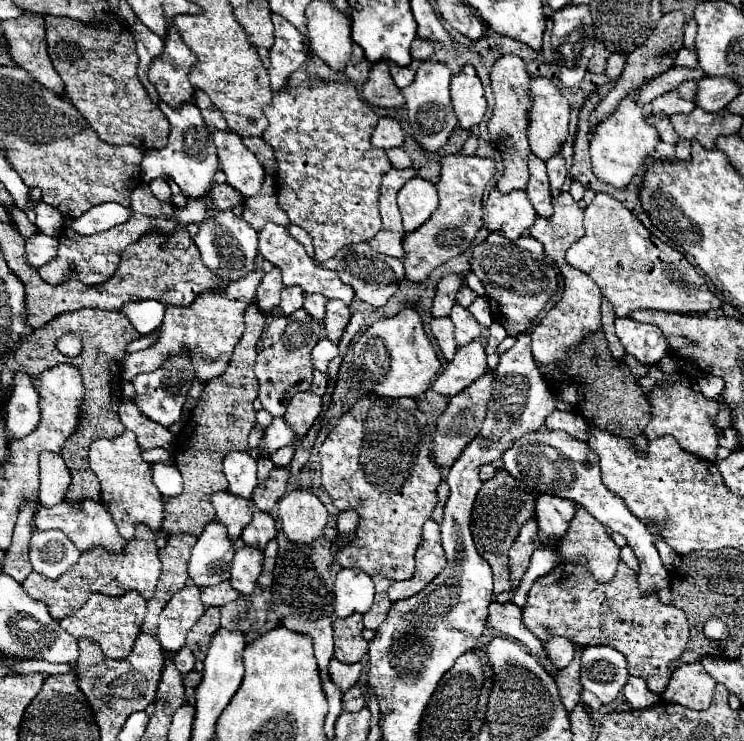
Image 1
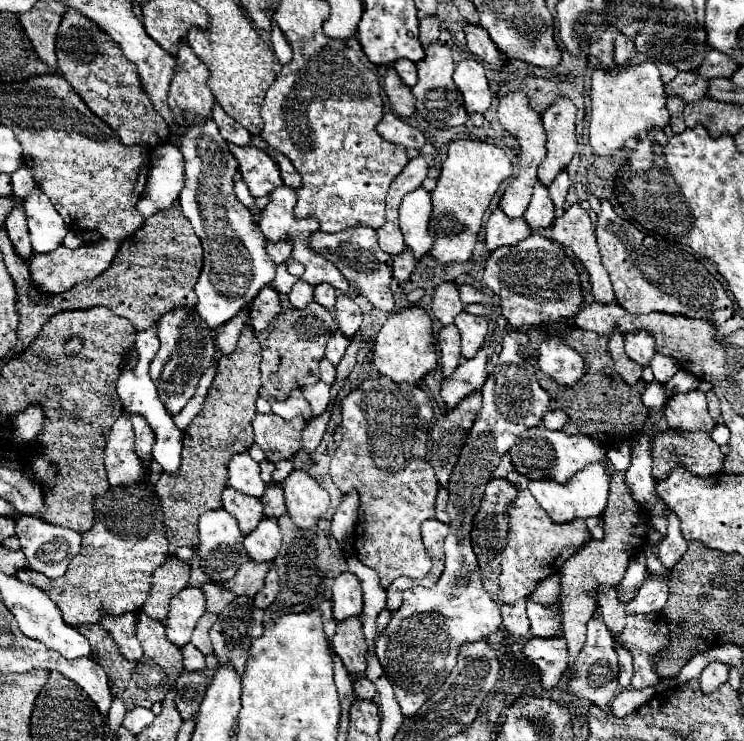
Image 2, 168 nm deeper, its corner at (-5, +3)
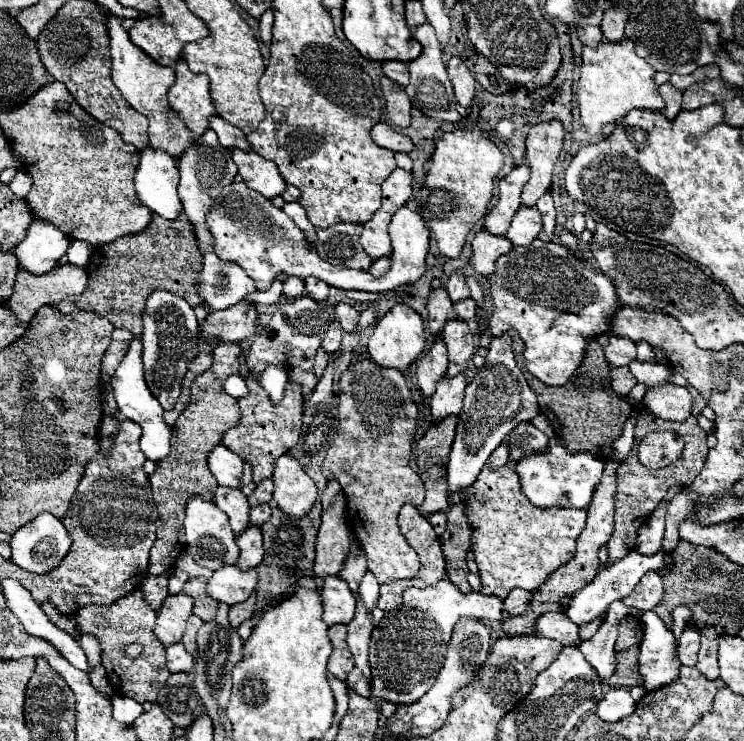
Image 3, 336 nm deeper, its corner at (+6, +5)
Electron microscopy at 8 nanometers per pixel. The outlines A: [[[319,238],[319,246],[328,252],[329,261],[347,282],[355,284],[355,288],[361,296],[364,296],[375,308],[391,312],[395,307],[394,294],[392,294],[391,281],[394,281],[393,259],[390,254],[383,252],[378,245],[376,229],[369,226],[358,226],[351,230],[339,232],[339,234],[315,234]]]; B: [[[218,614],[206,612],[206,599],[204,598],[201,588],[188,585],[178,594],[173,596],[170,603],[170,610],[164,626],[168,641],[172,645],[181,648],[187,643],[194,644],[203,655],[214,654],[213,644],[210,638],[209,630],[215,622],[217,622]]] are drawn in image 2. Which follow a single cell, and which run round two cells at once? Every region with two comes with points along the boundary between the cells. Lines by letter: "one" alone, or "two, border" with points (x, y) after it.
A: one
B: two, border (206, 613), (196, 622), (192, 630), (190, 642)

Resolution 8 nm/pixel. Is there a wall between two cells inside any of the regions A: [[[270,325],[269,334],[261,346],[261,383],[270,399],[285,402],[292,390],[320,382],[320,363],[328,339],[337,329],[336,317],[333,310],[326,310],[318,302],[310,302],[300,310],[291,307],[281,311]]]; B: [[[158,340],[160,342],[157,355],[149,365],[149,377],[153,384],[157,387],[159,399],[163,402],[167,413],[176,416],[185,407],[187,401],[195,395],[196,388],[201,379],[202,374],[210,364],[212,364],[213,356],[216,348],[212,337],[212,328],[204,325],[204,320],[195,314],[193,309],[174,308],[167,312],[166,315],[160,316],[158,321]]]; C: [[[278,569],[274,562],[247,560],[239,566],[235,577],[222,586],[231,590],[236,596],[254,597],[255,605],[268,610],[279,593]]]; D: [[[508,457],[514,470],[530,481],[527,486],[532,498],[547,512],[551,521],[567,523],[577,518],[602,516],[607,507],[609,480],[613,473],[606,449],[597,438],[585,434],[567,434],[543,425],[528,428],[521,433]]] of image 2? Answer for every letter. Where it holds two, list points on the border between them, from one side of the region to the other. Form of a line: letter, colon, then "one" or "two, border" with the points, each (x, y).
A: one
B: one
C: two, border (270, 563), (262, 587), (254, 597)
D: two, border (611, 469), (599, 462), (590, 462), (566, 484), (548, 478), (530, 481)

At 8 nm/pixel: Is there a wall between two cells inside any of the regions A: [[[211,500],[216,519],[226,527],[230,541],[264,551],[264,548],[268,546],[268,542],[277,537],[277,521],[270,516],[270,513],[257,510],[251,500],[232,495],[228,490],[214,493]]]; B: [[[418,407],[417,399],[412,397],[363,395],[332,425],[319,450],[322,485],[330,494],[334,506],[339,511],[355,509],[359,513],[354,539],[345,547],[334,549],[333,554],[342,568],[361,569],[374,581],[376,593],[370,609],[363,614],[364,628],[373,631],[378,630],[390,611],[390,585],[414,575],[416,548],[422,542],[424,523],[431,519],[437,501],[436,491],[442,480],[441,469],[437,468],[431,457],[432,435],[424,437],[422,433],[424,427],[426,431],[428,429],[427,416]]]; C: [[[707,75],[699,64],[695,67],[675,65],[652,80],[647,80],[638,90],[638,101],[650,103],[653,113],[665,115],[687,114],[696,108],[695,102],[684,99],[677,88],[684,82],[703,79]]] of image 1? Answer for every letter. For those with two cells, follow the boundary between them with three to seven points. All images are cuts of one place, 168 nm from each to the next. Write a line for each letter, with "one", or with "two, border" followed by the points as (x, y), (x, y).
A: two, border (256, 509), (251, 519), (241, 531), (239, 536), (240, 542)
B: one
C: two, border (676, 90), (672, 89), (660, 94), (651, 103)

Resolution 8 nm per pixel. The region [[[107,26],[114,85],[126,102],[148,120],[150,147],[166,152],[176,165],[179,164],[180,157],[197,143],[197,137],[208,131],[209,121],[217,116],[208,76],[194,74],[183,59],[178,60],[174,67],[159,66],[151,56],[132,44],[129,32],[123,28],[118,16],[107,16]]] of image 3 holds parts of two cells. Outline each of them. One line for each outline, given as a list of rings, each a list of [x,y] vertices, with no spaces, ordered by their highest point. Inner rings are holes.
[[[113,14],[107,16],[107,26],[112,57],[111,75],[114,85],[120,90],[126,102],[148,120],[150,147],[166,152],[174,159],[176,165],[179,164],[184,152],[197,143],[197,137],[193,136],[193,133],[184,125],[183,120],[168,103],[168,90],[176,80],[174,67],[159,66],[151,56],[147,56],[141,51],[141,48],[132,44],[129,32],[123,28],[121,18],[118,16],[113,16]]]
[[[185,60],[174,65],[176,80],[168,90],[168,103],[184,125],[199,137],[209,129],[209,121],[217,116],[209,88],[209,78],[196,75]]]

